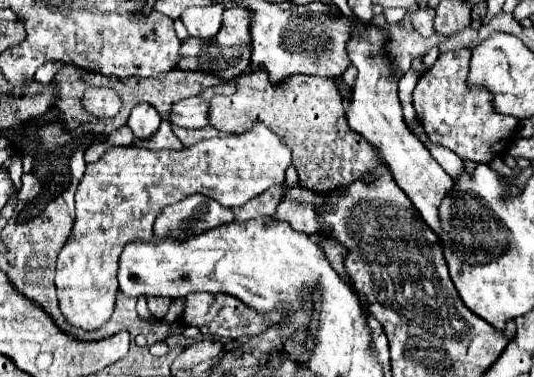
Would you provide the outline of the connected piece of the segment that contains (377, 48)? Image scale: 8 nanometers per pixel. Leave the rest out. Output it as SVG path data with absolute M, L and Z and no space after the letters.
M355 20L357 30L363 36L351 38L347 44L347 52L351 62L357 66L357 82L353 86L353 100L347 112L349 126L359 132L381 156L381 160L391 170L397 186L409 196L409 200L415 204L423 220L433 228L433 232L441 238L441 224L439 224L439 204L443 202L443 196L451 192L453 180L451 176L433 160L425 144L409 130L409 126L403 120L401 102L397 98L397 78L391 76L393 68L387 56L383 54L383 32L377 28L367 28L363 22Z

